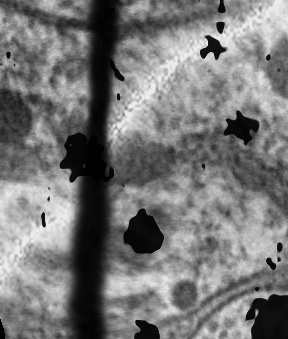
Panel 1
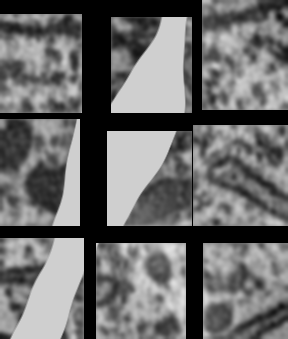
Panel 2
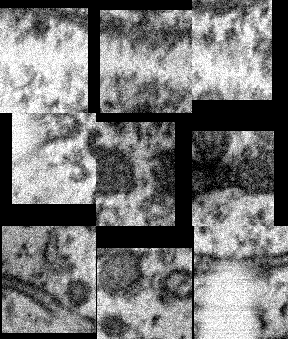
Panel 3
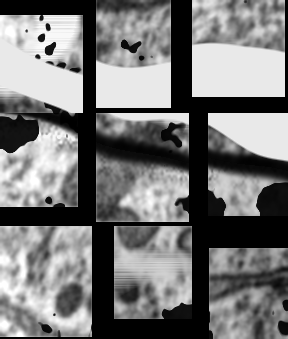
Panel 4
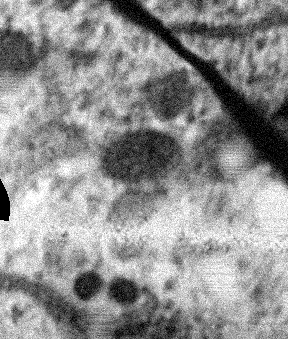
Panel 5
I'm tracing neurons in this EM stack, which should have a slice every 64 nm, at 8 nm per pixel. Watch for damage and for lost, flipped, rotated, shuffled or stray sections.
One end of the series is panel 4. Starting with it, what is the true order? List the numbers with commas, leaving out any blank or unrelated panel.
4, 5, 3, 1, 2

